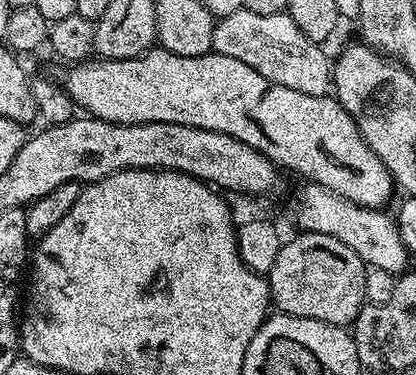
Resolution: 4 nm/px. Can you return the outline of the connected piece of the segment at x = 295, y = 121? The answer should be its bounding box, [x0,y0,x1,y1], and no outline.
[62,49,394,209]

